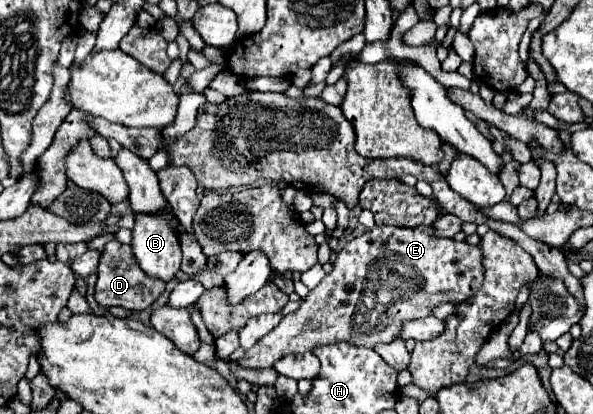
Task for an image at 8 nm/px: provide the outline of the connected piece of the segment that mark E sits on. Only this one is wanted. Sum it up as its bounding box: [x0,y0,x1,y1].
[238,226,484,368]

